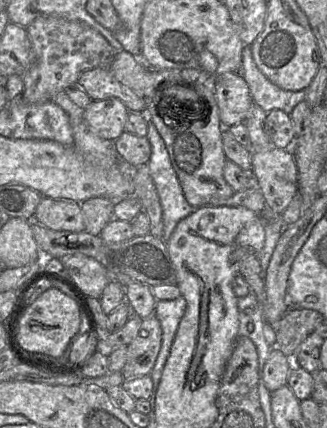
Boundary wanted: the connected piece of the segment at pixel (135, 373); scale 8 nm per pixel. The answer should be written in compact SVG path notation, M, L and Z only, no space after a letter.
M153 314L143 319L136 337L127 346L127 361L121 370L124 380L149 375L162 344L162 329Z

